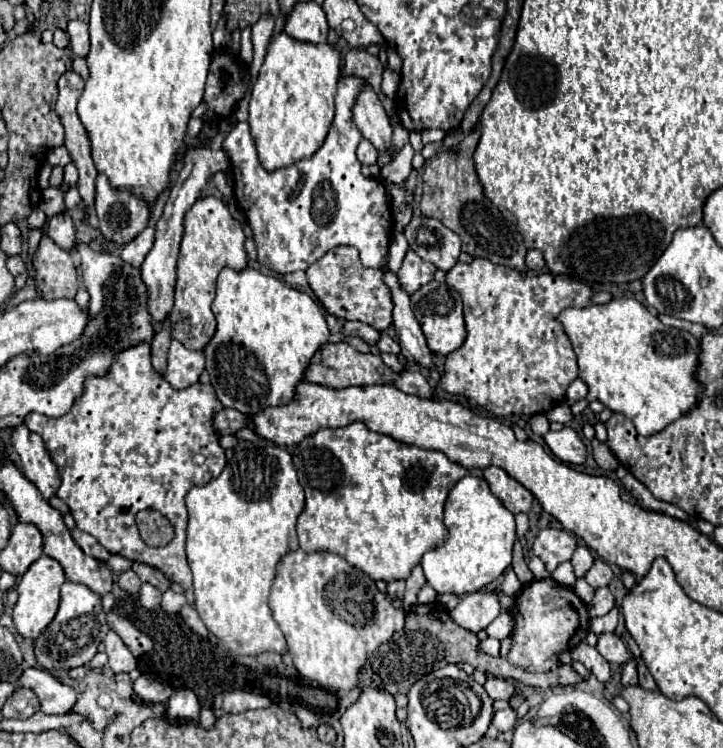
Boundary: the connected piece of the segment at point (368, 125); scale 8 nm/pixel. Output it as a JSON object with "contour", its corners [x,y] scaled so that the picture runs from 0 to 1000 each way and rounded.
{"contour":[[[502,111],[499,124],[494,127],[494,140],[488,140],[488,164],[524,202],[541,194],[544,172],[538,167],[538,154],[510,111]]]}

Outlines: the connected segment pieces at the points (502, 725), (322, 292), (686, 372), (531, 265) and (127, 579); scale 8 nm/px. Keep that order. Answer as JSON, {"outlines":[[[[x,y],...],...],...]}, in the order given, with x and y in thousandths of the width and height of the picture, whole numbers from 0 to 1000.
{"outlines":[[[[701,945],[701,948],[696,948],[696,951],[687,951],[687,953],[682,956],[682,969],[685,969],[690,977],[707,977],[707,975],[712,972],[712,967],[715,967],[715,953],[712,953],[712,948],[707,948],[707,945]]],[[[483,328],[458,333],[455,338],[450,338],[450,344],[436,349],[425,360],[425,373],[436,397],[461,424],[480,429],[494,426],[513,434],[521,443],[533,443],[544,434],[544,400],[538,384],[530,376],[530,365],[527,360],[502,357],[494,333]]],[[[856,397],[837,408],[815,408],[806,413],[781,413],[773,418],[770,429],[779,434],[801,485],[801,507],[815,517],[812,536],[831,536],[845,549],[856,549],[878,566],[884,582],[903,582],[923,571],[928,563],[961,544],[964,528],[970,523],[967,512],[959,507],[967,475],[967,456],[950,443],[917,434],[906,421],[895,416],[878,400]]],[[[737,333],[729,338],[729,360],[737,362],[737,365],[751,365],[754,362],[754,346],[751,346],[751,338]]],[[[184,761],[170,763],[170,766],[162,771],[162,779],[165,779],[165,785],[167,785],[170,790],[176,790],[176,793],[181,793],[181,795],[189,795],[189,793],[192,793],[192,785],[195,785],[195,777],[192,777],[192,771],[184,766]]]]}

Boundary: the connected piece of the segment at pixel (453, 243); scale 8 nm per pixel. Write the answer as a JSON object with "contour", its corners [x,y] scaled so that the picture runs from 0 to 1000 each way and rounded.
{"contour":[[[574,287],[560,303],[560,317],[566,330],[604,360],[621,362],[632,352],[638,320],[604,293]]]}

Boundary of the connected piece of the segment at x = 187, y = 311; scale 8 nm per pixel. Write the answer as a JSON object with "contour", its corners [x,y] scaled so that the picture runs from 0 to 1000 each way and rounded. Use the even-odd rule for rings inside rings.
{"contour":[[[292,261],[275,263],[270,274],[259,282],[245,349],[242,410],[237,416],[237,451],[250,456],[259,467],[281,467],[295,451],[297,421],[292,416],[292,405],[297,400],[297,376],[311,354],[317,354],[325,362],[342,357],[342,338],[336,333],[336,325],[336,306],[306,266]]]}

